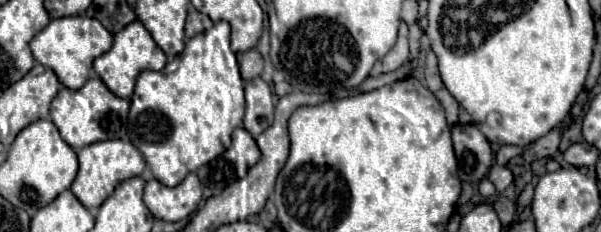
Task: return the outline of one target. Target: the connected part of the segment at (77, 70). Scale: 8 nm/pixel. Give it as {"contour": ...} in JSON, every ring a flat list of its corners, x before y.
{"contour":[[66,16,66,18,52,20,42,32,38,32,38,36,34,36,34,40,30,42,30,48,32,48,34,58,40,64,52,68,56,72,58,80,66,88,74,90,74,88,82,88,82,84,86,84,94,58,98,58,100,54,104,54,112,48,112,34,96,18]]}

